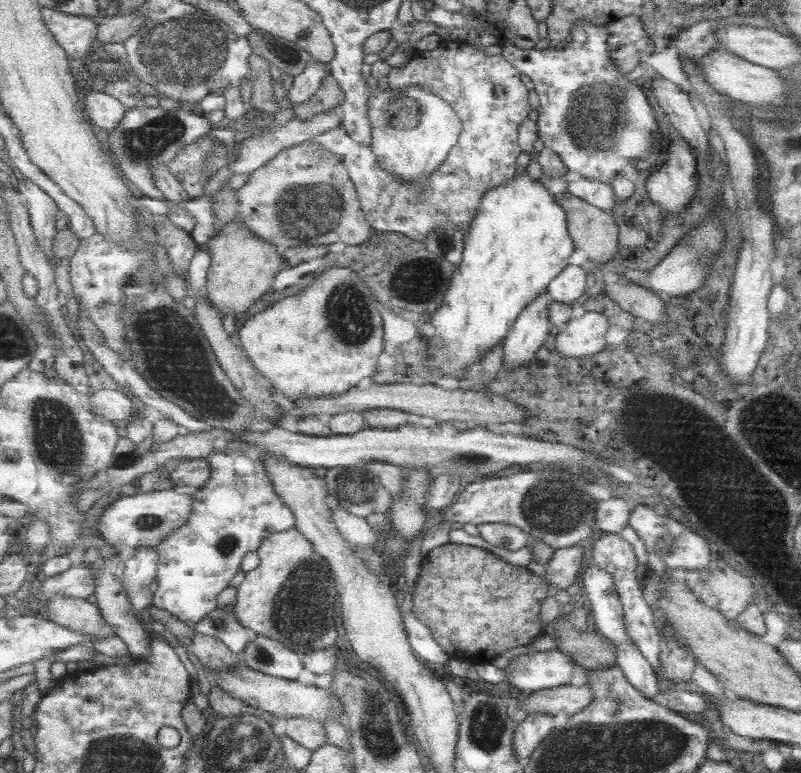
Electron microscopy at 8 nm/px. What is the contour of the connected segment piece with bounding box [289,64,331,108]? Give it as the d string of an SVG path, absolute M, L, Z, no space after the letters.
M309 64L307 70L293 80L293 88L289 90L289 100L293 108L315 96L329 76L331 72L327 72L323 64Z

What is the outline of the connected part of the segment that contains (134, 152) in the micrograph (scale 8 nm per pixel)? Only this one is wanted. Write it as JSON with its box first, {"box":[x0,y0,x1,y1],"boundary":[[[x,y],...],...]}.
{"box":[107,106,211,232],"boundary":[[[137,106],[133,110],[129,110],[125,114],[125,118],[121,120],[121,124],[117,128],[113,128],[111,132],[107,132],[107,146],[109,146],[109,152],[113,152],[117,164],[121,164],[121,172],[125,172],[125,176],[129,176],[129,180],[145,194],[145,198],[155,198],[155,200],[163,200],[163,204],[167,202],[171,206],[169,210],[169,218],[183,230],[187,232],[195,232],[197,228],[197,218],[183,210],[181,206],[177,204],[171,204],[171,200],[159,190],[157,182],[155,182],[155,166],[159,164],[171,164],[177,154],[185,148],[185,146],[191,146],[195,144],[199,138],[207,136],[209,130],[211,130],[211,122],[209,118],[203,118],[203,116],[195,116],[191,114],[189,110],[161,110],[161,108],[149,108],[149,106]]]}

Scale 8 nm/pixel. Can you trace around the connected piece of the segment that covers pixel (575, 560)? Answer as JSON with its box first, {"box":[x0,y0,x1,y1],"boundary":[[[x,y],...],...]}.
{"box":[547,546,589,590],"boundary":[[[571,546],[571,548],[559,548],[555,552],[555,556],[551,558],[551,562],[547,566],[547,580],[557,590],[565,590],[577,582],[579,572],[585,566],[585,564],[581,564],[585,550],[589,550],[589,548]]]}

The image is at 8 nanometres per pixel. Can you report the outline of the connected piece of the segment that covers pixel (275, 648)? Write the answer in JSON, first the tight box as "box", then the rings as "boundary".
{"box":[245,636,305,682],"boundary":[[[259,636],[245,650],[245,666],[275,678],[297,682],[299,674],[305,668],[305,662],[301,654],[281,644],[279,640]]]}

